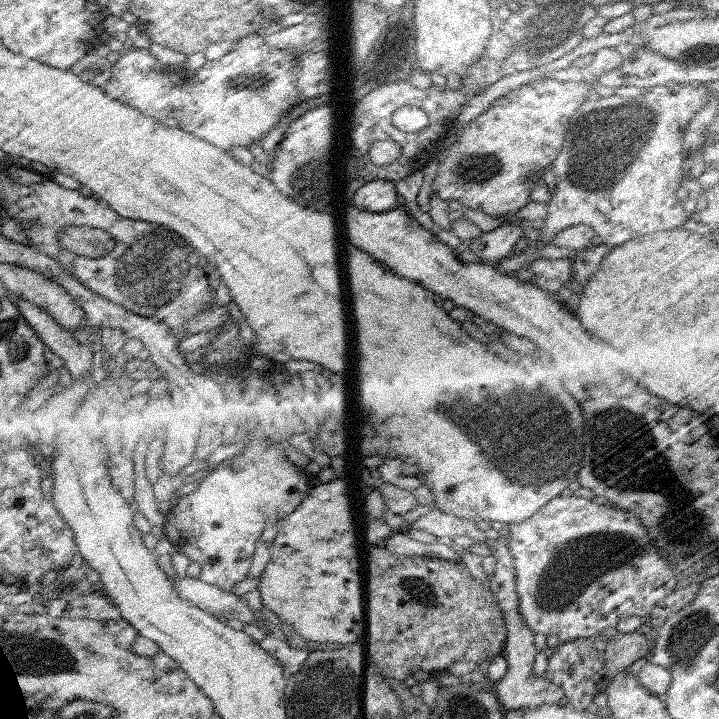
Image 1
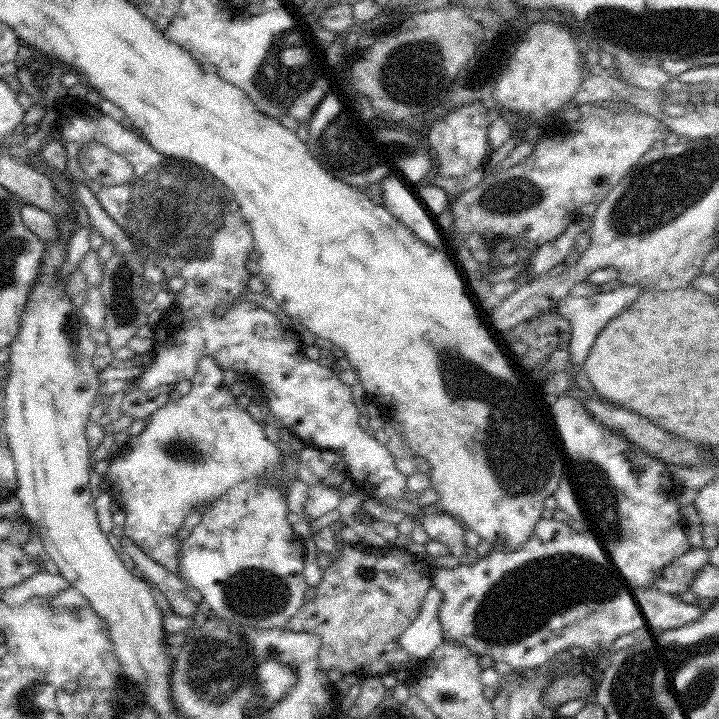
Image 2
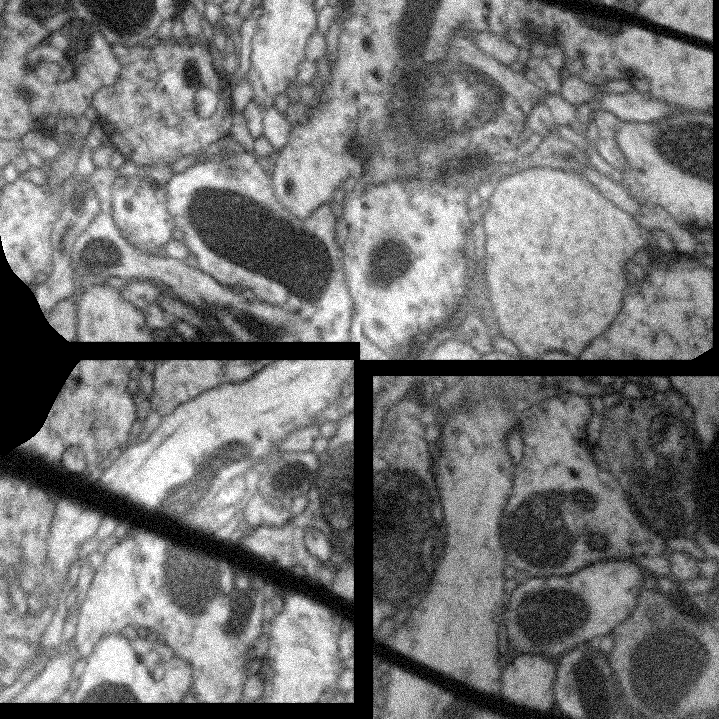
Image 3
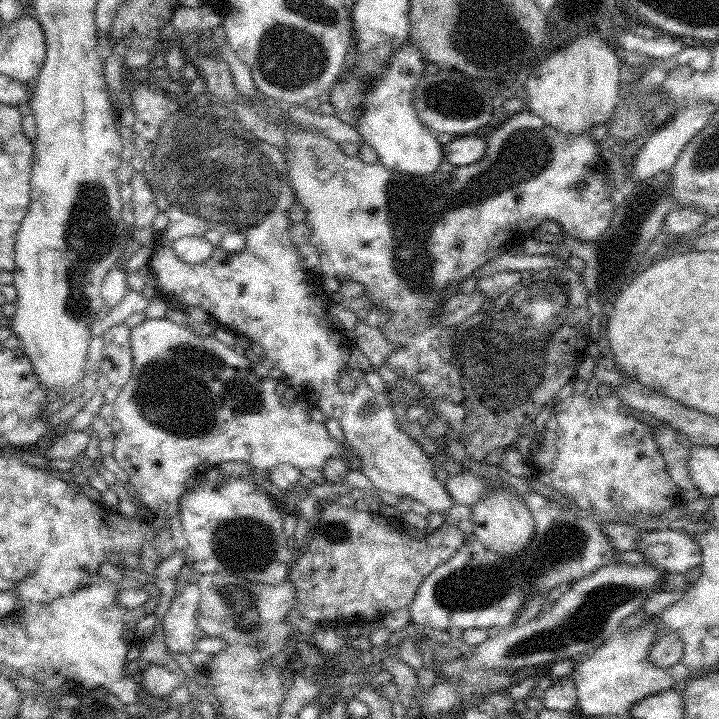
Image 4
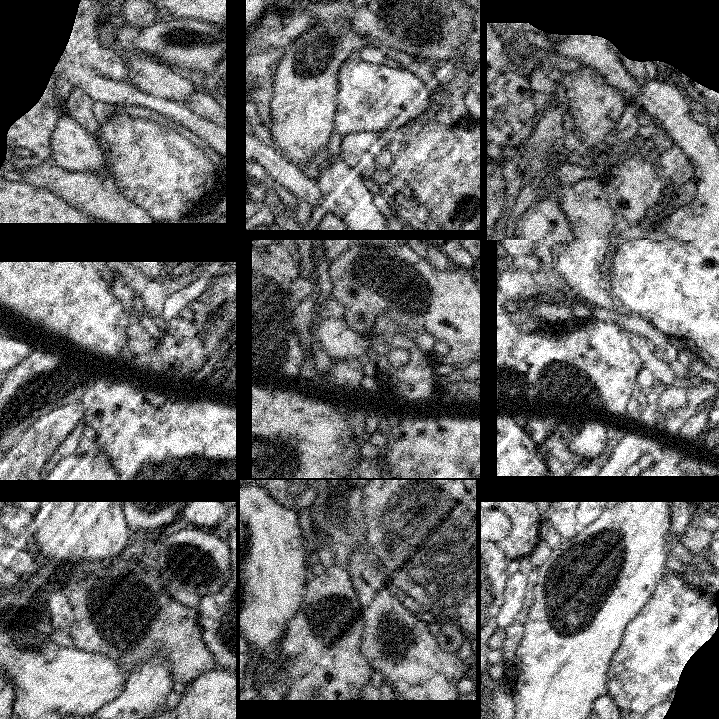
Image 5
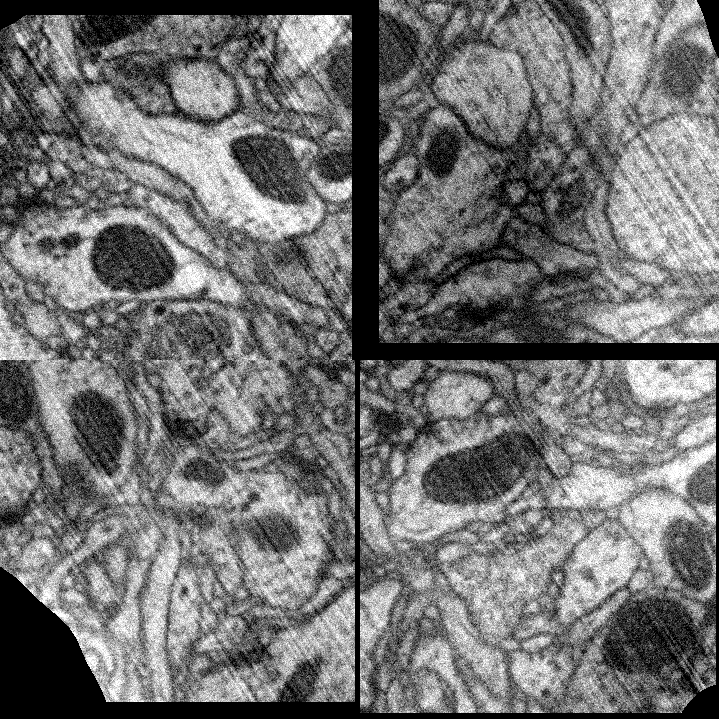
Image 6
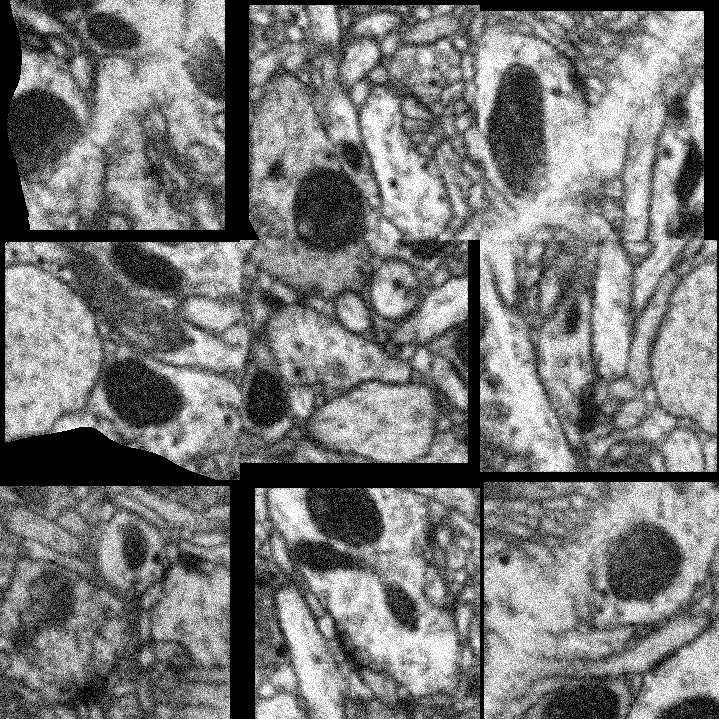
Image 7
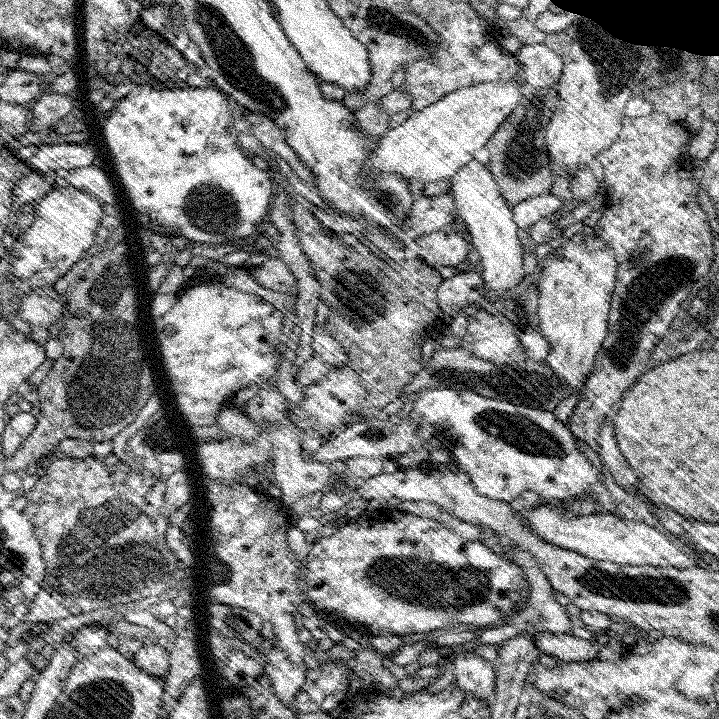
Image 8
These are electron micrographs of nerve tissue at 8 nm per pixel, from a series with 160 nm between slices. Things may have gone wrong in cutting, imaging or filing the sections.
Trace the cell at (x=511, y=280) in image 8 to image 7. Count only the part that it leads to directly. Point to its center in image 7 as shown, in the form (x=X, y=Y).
(x=459, y=300)

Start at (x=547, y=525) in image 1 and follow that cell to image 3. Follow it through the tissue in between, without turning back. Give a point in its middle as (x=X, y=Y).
(x=233, y=226)

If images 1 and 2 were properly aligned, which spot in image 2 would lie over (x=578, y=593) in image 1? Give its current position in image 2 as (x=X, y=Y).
(x=537, y=617)

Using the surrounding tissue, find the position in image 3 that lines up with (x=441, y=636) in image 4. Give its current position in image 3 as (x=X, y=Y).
(x=162, y=224)

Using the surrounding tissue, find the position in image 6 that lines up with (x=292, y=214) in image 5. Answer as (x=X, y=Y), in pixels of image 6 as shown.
(x=569, y=431)

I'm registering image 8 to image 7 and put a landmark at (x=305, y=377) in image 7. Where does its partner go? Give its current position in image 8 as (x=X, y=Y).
(x=519, y=343)

